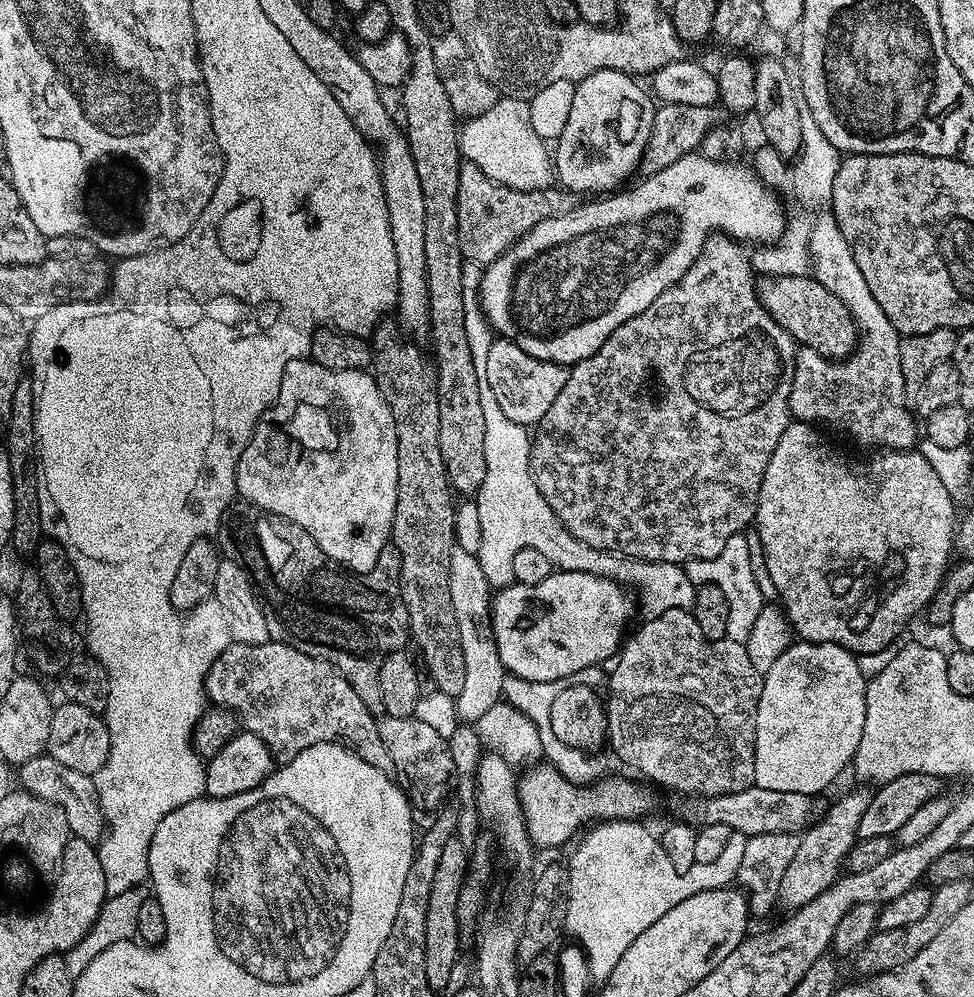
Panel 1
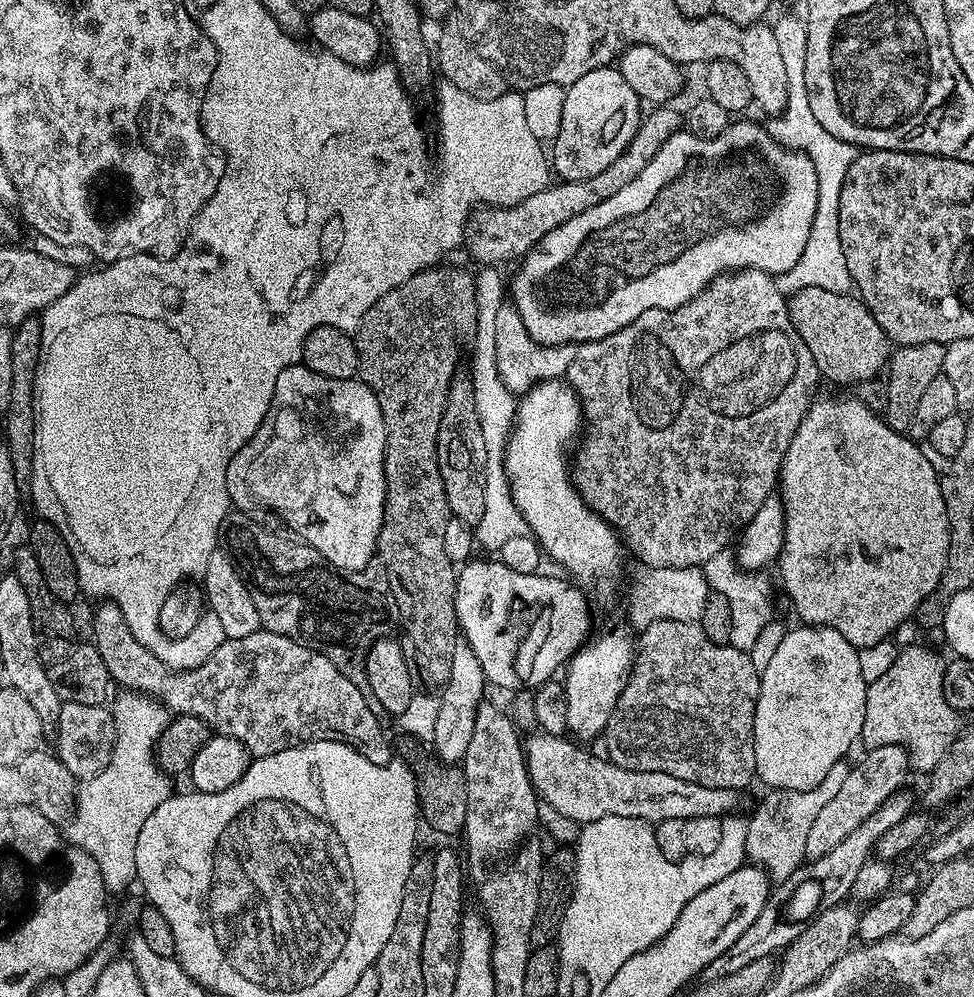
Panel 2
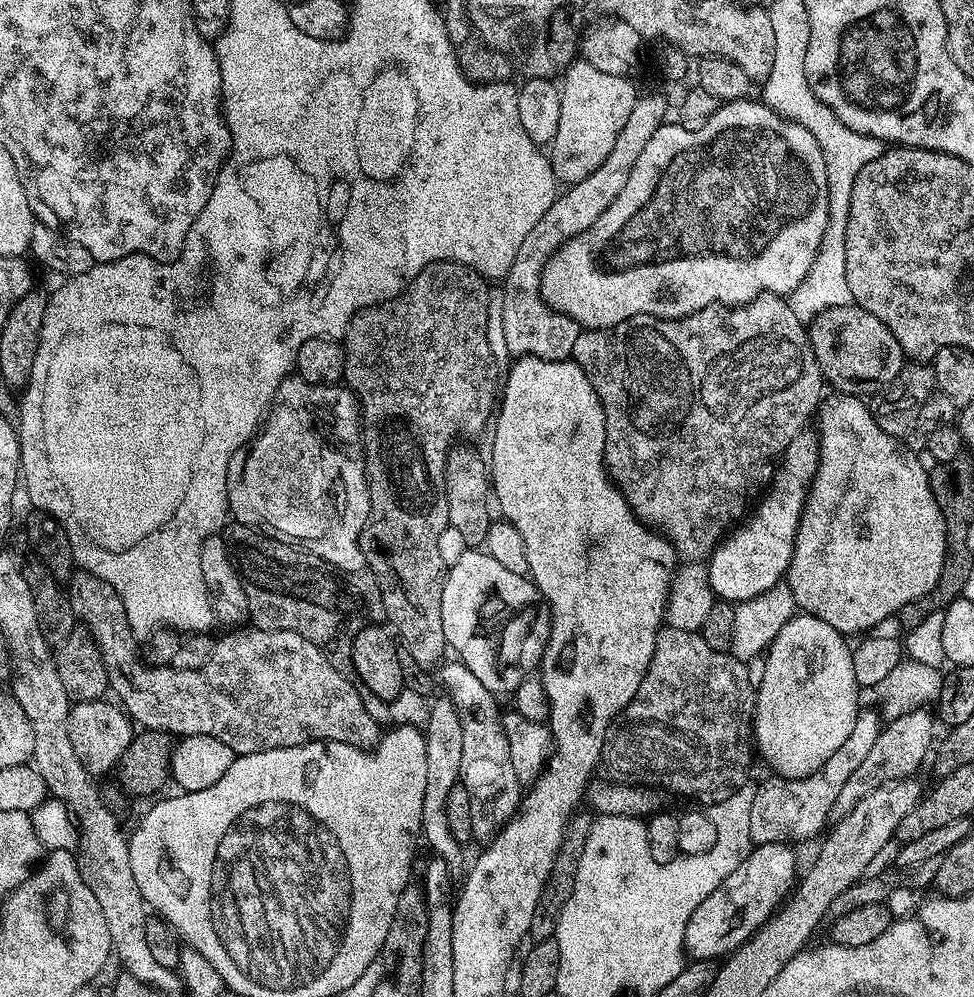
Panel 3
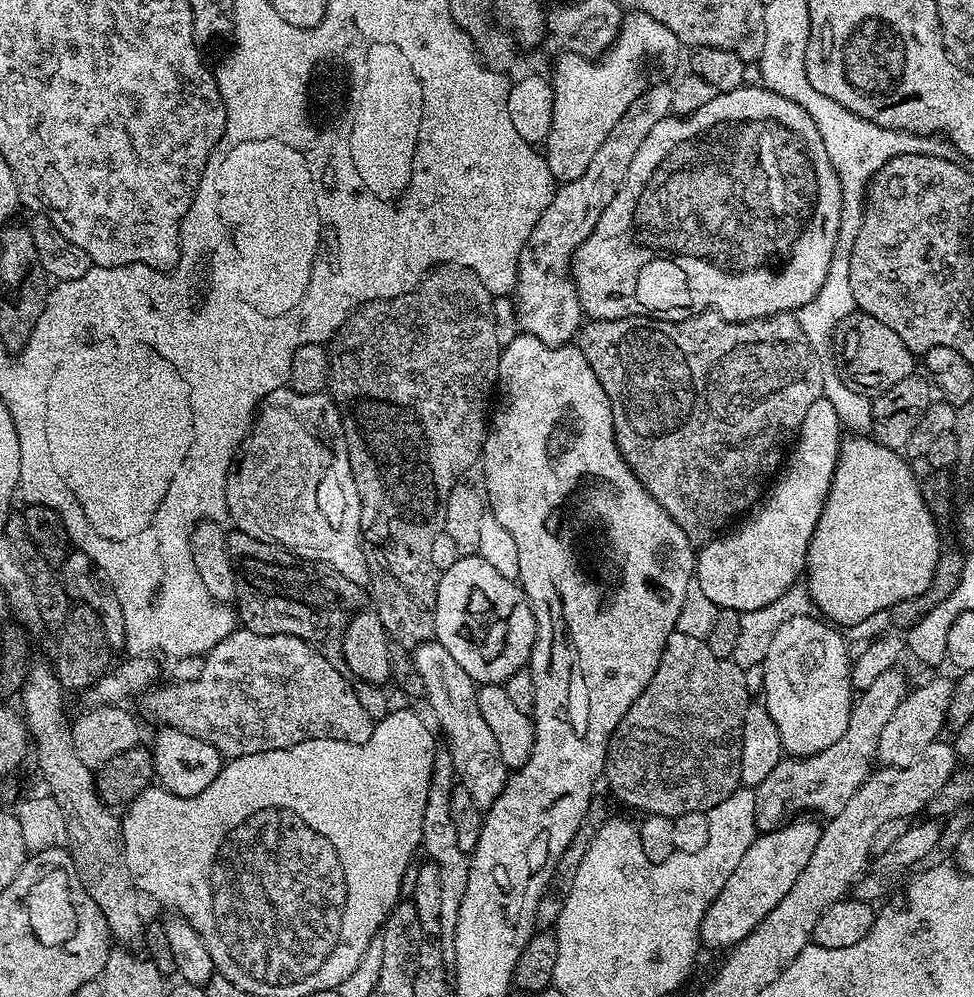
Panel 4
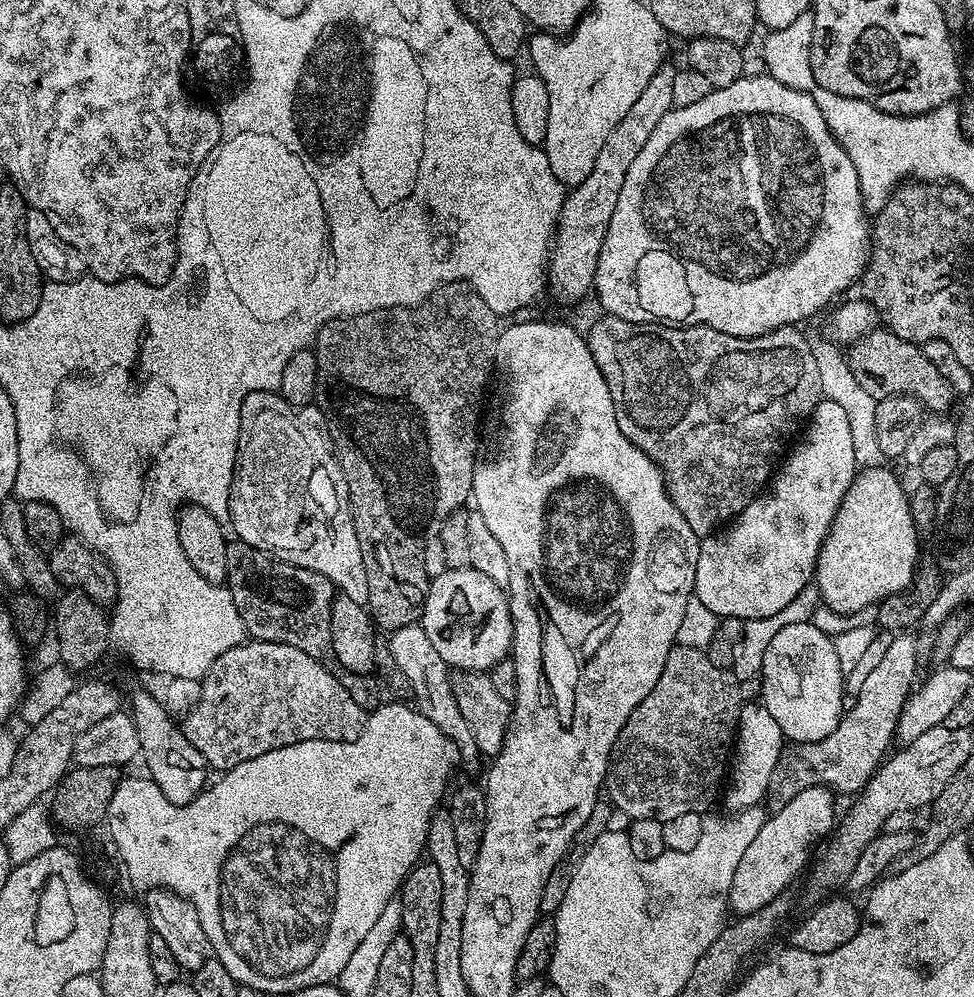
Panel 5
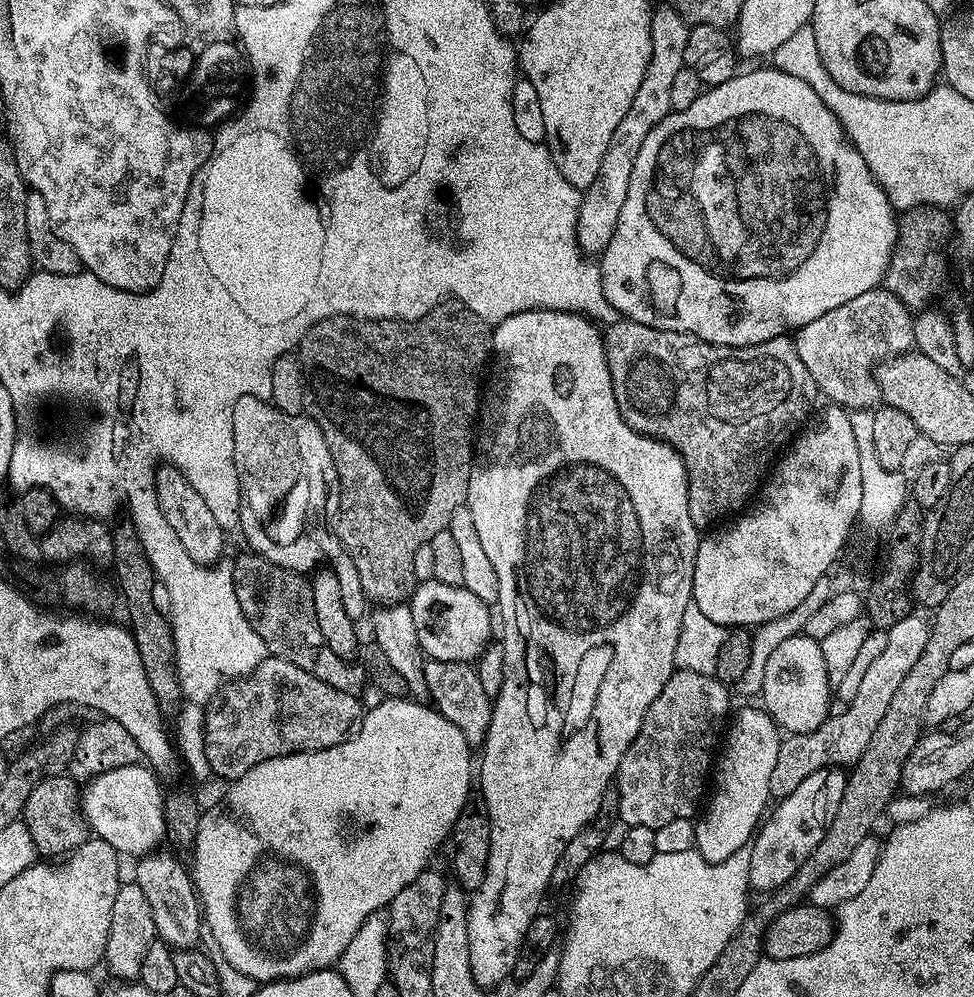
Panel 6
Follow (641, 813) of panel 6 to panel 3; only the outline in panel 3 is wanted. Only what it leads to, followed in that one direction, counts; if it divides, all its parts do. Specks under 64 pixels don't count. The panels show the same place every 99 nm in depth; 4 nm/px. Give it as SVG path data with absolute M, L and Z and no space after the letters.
M667 626L661 627L656 634L654 642L654 654L650 658L650 666L642 678L642 686L634 694L630 703L618 713L604 739L604 754L602 757L603 767L608 767L607 775L622 784L647 784L659 786L661 789L668 788L681 792L684 796L693 796L701 800L704 806L711 806L722 802L722 798L730 798L734 790L738 790L743 784L749 783L748 771L752 768L752 752L754 756L754 717L756 715L756 688L750 682L748 665L743 660L732 655L731 651L719 652L706 643L699 632L687 632Z

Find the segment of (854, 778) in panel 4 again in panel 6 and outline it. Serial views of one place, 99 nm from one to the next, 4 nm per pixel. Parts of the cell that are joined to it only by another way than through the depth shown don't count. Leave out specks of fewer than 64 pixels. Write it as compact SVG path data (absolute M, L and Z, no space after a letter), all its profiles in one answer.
M909 614L902 618L902 622L894 622L894 626L887 629L888 637L882 654L878 654L878 659L866 670L858 694L841 707L844 709L837 716L836 713L829 715L824 724L812 732L788 734L781 739L774 771L770 773L770 797L773 801L779 802L794 794L795 788L818 770L855 764L866 746L870 746L870 738L874 738L874 730L878 730L878 722L882 722L886 715L886 706L890 706L902 678L906 678L914 662L918 662L922 650L926 650L930 624L925 617L923 620L916 615Z

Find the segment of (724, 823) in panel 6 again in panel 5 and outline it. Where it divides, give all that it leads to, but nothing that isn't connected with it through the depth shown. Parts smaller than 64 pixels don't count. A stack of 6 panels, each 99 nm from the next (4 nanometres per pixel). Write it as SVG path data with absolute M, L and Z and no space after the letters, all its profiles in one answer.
M748 702L740 710L740 724L736 728L734 745L734 763L730 768L730 779L726 784L726 800L729 809L755 808L768 795L770 774L774 774L774 766L778 766L780 753L786 747L786 737L774 722L774 714L764 708L763 703Z

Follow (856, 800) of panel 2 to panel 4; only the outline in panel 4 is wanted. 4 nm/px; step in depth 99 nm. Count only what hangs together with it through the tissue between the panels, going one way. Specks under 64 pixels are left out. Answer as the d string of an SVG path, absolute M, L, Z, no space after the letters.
M936 676L925 684L920 684L911 689L908 695L898 702L898 708L894 715L886 722L879 735L877 761L883 767L905 768L910 762L924 755L926 746L941 735L940 727L946 724L946 713L950 708L950 694L952 693L953 681L944 676Z

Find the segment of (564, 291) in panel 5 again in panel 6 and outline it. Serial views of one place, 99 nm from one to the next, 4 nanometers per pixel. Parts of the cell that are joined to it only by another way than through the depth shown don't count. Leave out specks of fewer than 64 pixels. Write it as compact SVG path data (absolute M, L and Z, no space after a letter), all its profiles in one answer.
M652 8L650 62L646 66L646 74L638 86L638 94L634 94L634 102L630 102L630 110L626 110L622 122L618 122L614 129L610 146L606 146L606 154L602 154L598 178L594 178L580 202L576 241L580 244L581 253L603 253L614 234L614 226L618 226L618 214L622 214L622 202L626 202L626 190L630 190L630 170L634 170L634 158L638 158L638 150L642 150L646 134L650 134L650 130L654 130L654 126L658 126L658 122L662 122L662 118L666 118L672 111L670 89L678 70L685 68L684 55L689 27L688 21L677 8Z

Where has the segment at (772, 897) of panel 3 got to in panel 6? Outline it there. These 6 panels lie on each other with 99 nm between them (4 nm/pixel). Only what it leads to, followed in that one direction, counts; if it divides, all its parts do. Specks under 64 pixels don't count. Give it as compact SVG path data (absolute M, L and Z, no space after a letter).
M823 768L810 778L805 778L794 794L782 798L765 815L754 839L751 841L753 853L750 857L749 882L760 894L771 894L781 888L810 858L810 854L822 842L822 834L830 826L834 814L838 810L838 802L842 802L842 790L846 790L847 775L840 768Z

